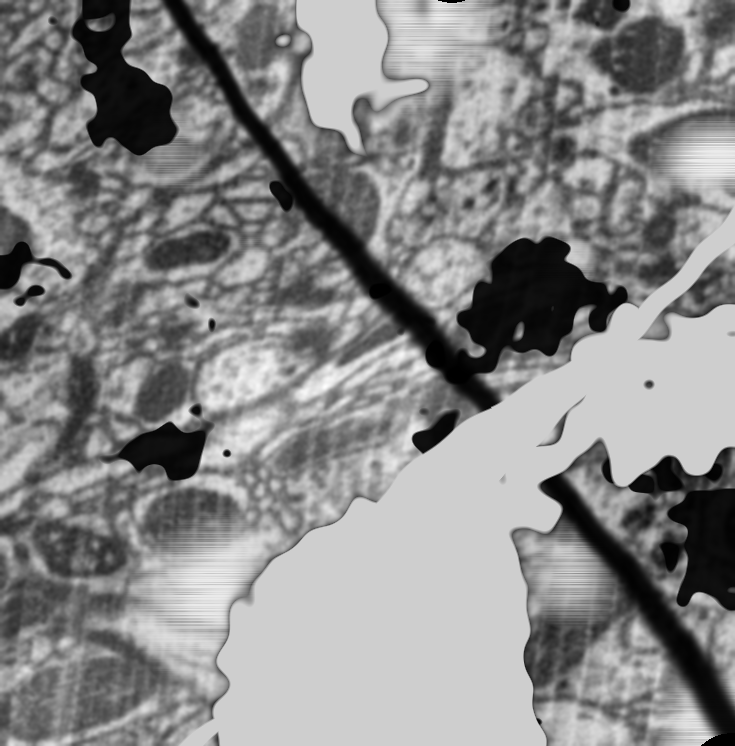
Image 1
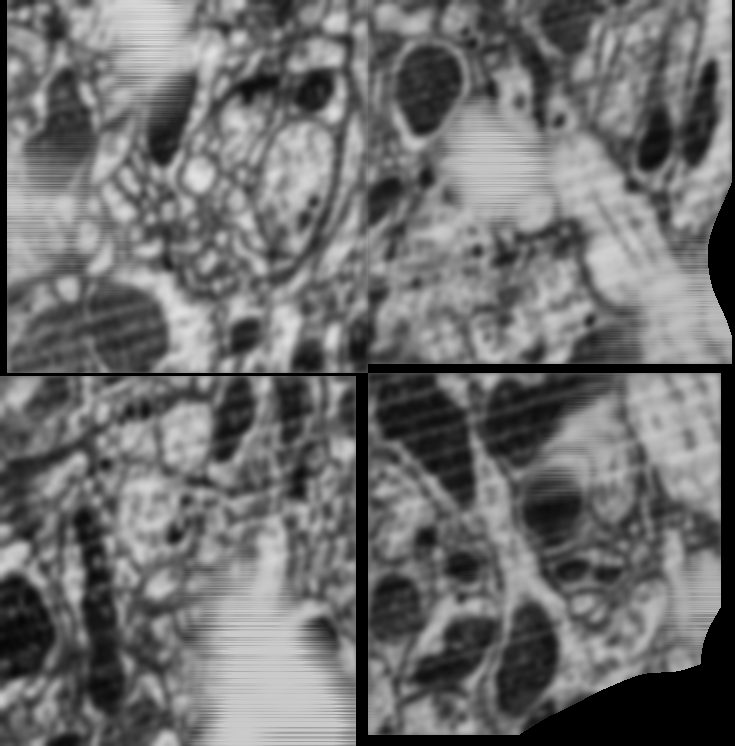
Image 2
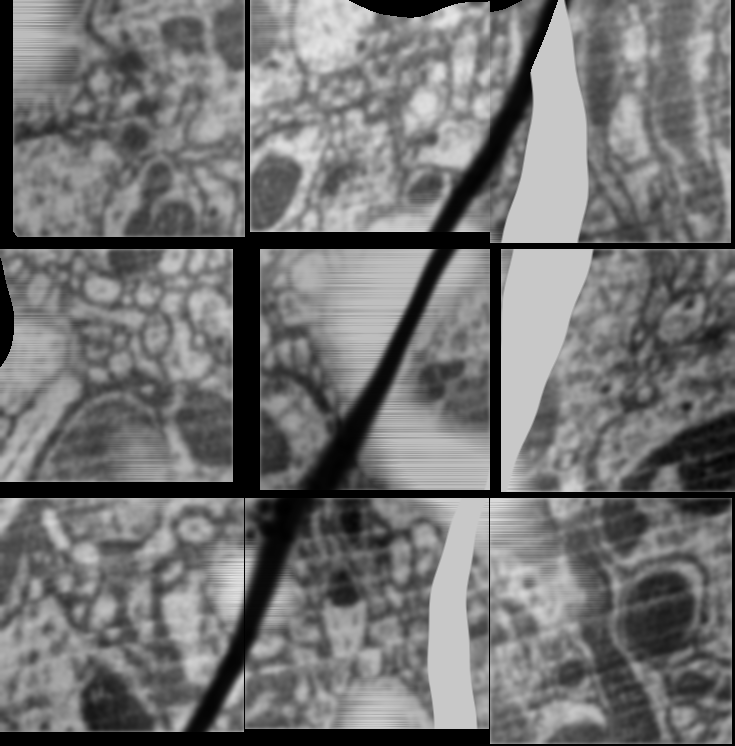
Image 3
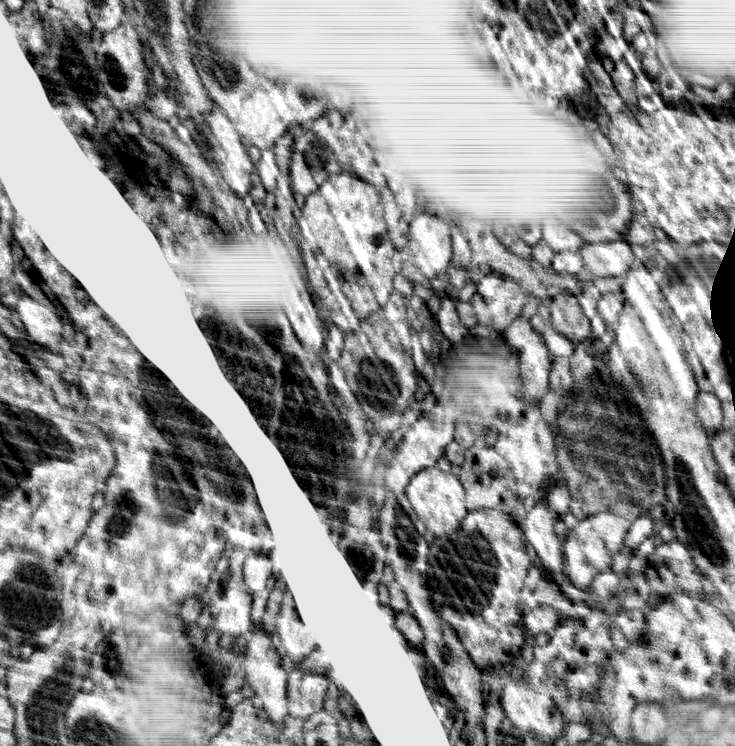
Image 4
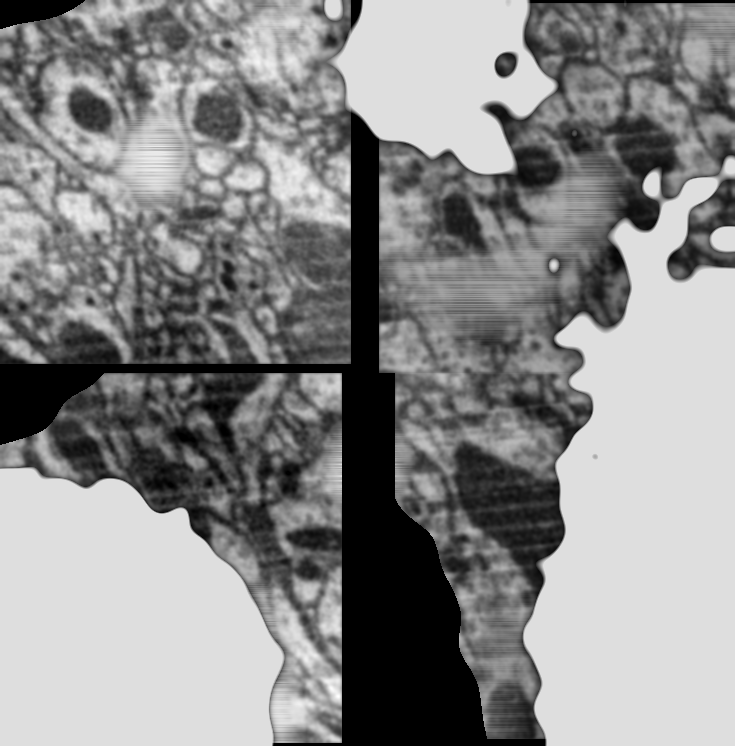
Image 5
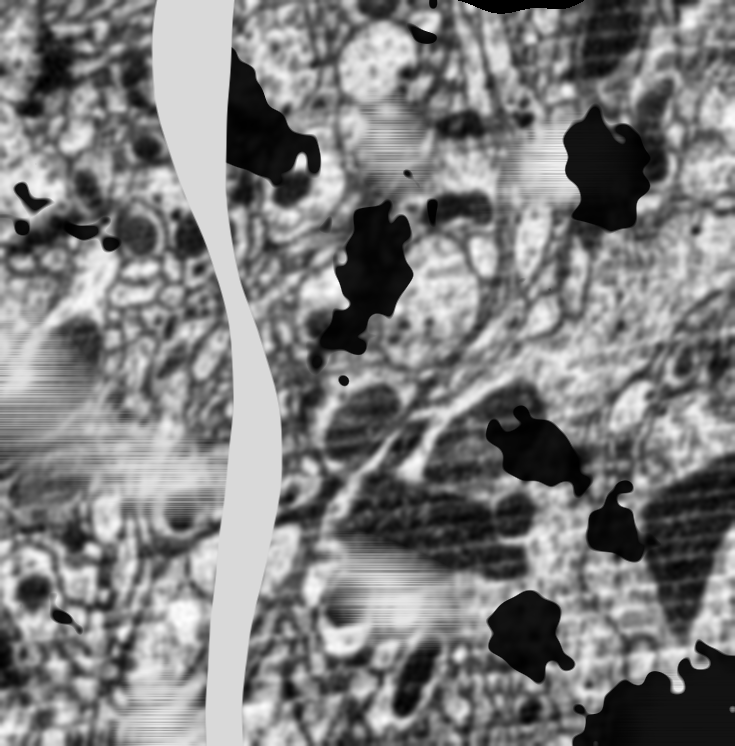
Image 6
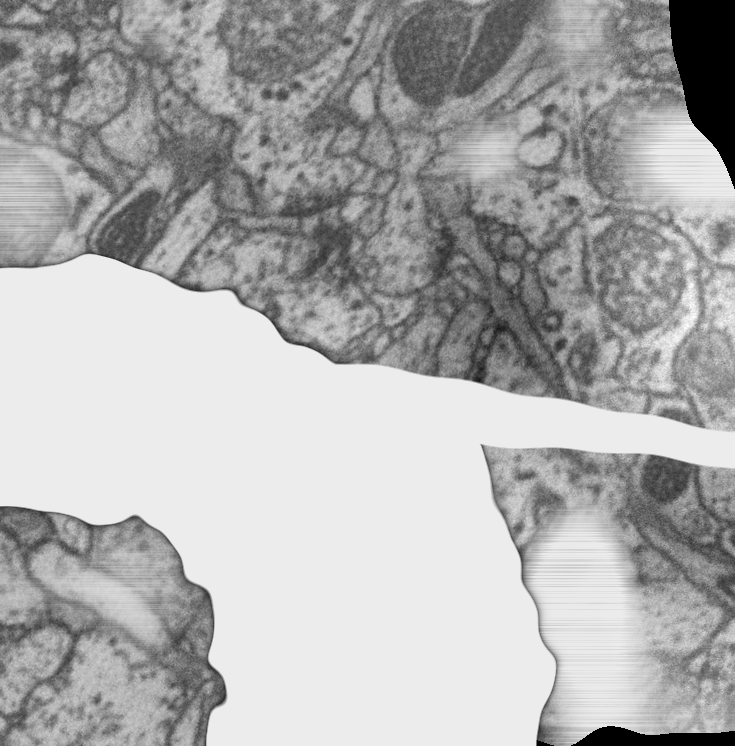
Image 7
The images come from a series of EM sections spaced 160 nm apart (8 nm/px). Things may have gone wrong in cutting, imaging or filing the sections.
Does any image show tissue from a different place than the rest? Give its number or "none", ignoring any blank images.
7

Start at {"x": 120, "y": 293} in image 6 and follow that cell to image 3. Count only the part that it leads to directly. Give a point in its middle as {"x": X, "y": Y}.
{"x": 98, "y": 288}

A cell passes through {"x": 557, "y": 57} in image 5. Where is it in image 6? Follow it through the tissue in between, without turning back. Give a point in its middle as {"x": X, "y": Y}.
{"x": 315, "y": 573}

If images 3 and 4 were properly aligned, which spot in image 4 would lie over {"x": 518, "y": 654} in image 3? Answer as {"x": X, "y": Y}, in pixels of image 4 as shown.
{"x": 168, "y": 648}

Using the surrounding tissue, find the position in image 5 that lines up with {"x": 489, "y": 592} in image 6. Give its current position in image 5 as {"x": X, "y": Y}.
{"x": 387, "y": 186}

